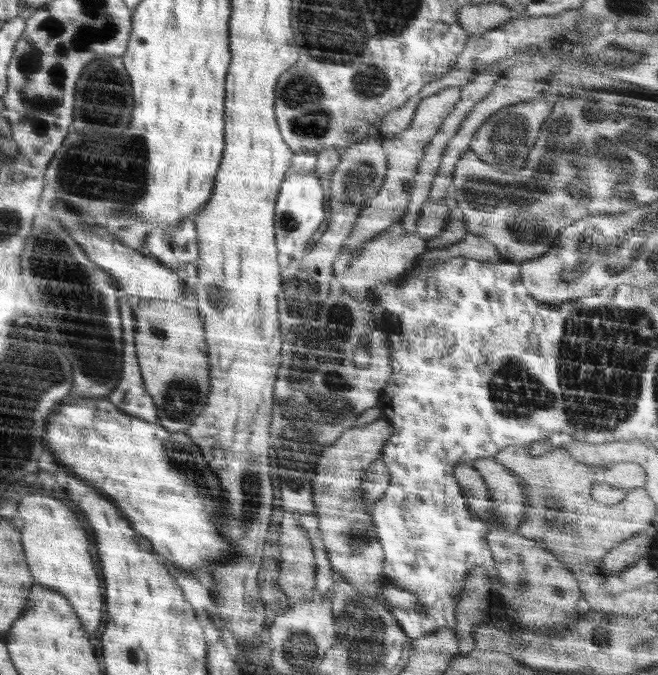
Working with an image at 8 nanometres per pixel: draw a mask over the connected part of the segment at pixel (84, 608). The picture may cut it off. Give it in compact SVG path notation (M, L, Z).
M32 492L24 496L18 506L17 515L17 522L22 529L22 542L26 542L26 562L30 562L30 570L34 570L34 578L44 586L50 586L52 590L66 594L66 598L74 602L74 610L82 614L82 626L94 632L102 620L104 600L102 600L102 590L94 568L94 560L88 550L90 538L82 522L78 520L72 508L40 492Z

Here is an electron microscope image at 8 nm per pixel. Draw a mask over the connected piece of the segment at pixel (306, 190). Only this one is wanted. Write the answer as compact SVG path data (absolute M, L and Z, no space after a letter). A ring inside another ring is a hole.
M289 171L282 182L282 194L278 194L278 253L283 255L308 248L308 240L320 228L324 220L324 192L314 172L300 174Z

